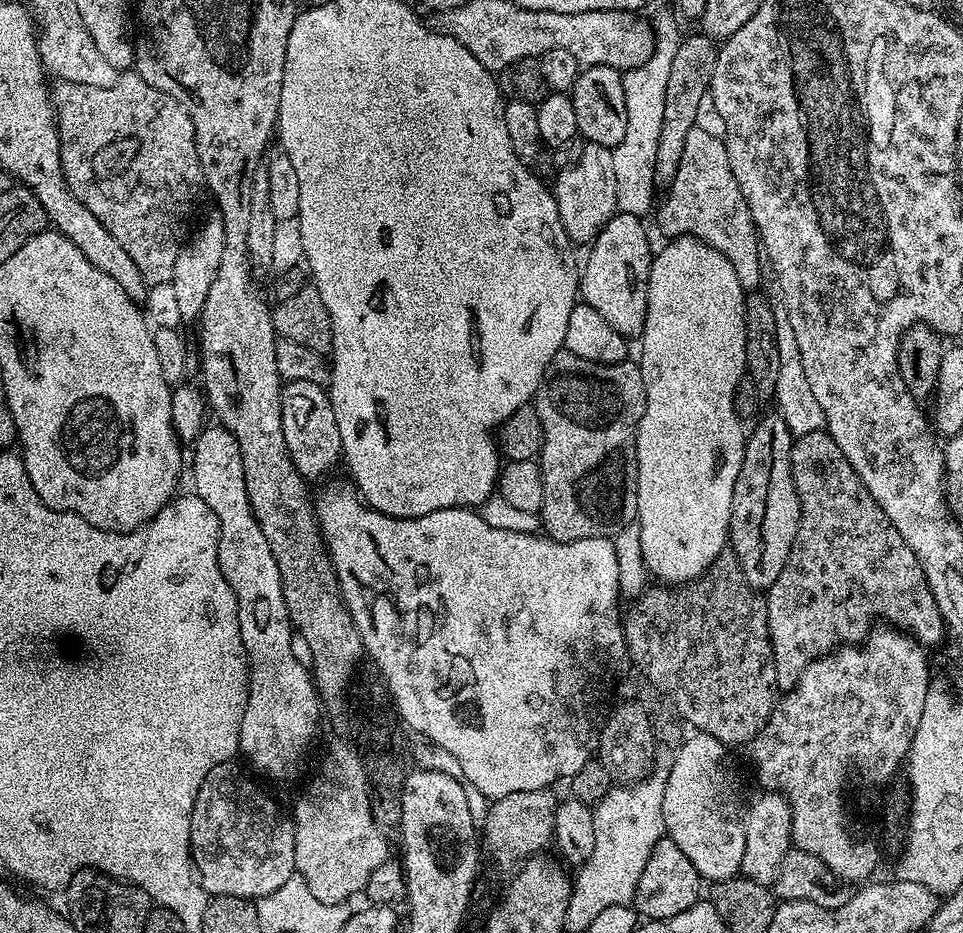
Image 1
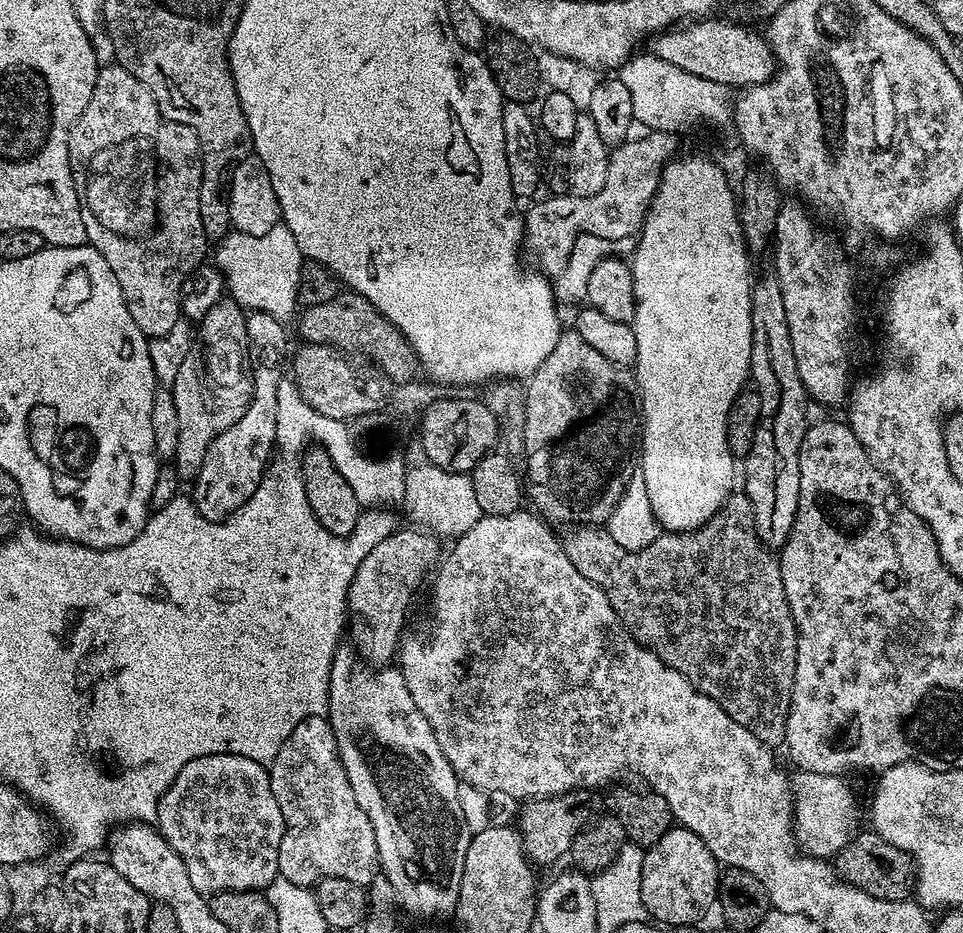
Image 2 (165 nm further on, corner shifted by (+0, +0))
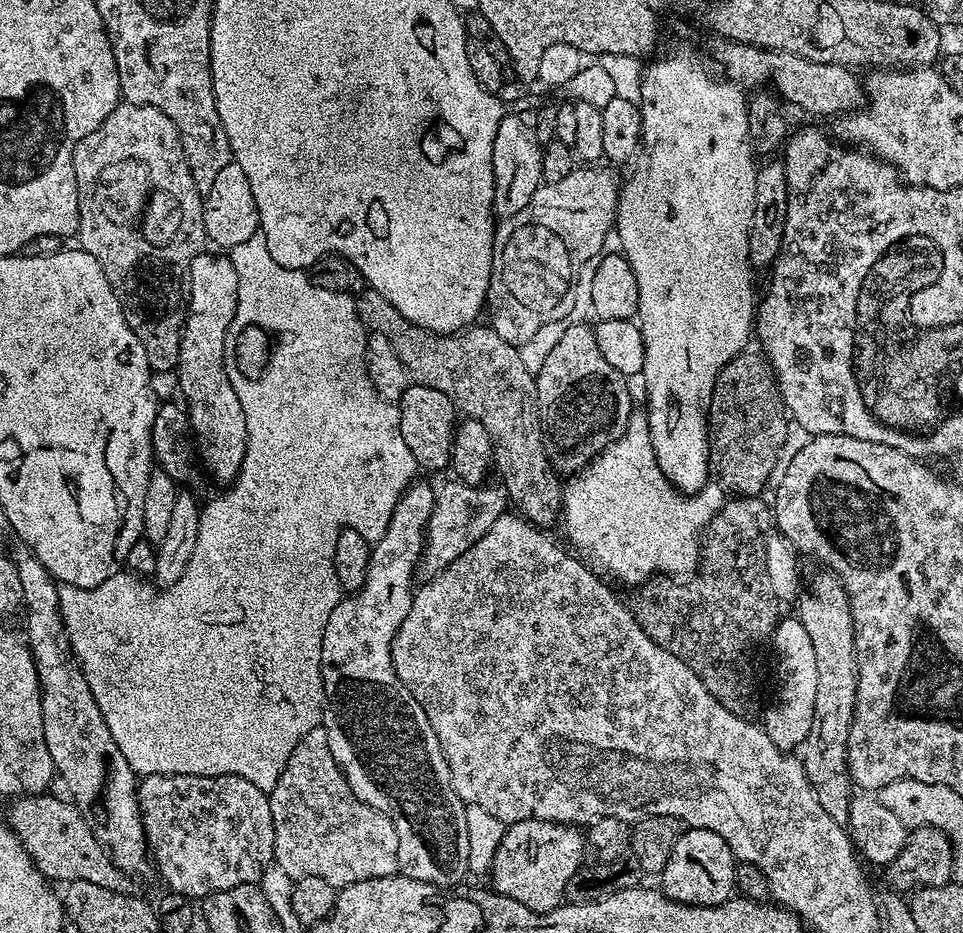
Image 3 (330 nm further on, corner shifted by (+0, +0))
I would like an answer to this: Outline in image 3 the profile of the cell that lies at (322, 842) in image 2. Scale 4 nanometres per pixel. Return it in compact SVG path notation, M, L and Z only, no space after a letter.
M321 726L310 730L310 734L302 734L302 738L298 742L298 746L294 746L294 750L290 754L290 758L278 778L278 782L272 787L268 801L270 802L270 814L274 818L274 864L279 871L290 874L294 878L313 875L332 884L336 890L342 889L354 882L362 882L366 878L382 878L383 876L397 875L398 834L394 830L394 822L390 822L390 818L386 818L386 814L366 806L366 802L362 802L356 797L354 790L350 790L350 786L346 782L338 762L334 762L334 754L330 754L330 742L326 738L324 727Z

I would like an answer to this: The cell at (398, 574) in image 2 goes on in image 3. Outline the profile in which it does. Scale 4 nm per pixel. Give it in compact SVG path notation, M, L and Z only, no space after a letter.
M449 478L444 485L436 488L434 498L434 510L430 514L430 522L424 529L424 553L420 555L418 576L421 581L427 582L446 566L450 566L459 556L466 554L498 518L505 515L510 501L507 492L499 483L485 482L479 484L467 484L455 478Z

